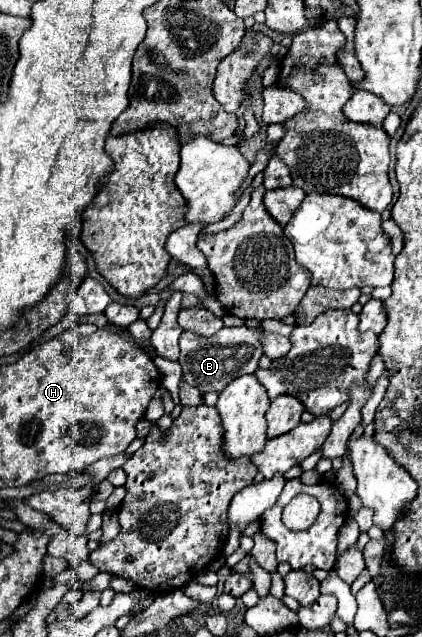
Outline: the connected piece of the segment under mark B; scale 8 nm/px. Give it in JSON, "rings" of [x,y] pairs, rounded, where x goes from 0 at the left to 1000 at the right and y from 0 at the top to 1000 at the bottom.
{"rings":[[[583,512],[569,515],[526,515],[512,524],[493,531],[474,531],[455,521],[431,521],[427,527],[427,575],[436,584],[436,597],[445,603],[464,603],[474,619],[488,615],[526,615],[540,600],[597,587],[607,581],[607,571],[621,559],[621,540],[611,518],[588,518]]]}

